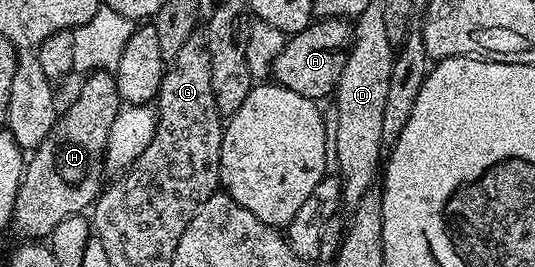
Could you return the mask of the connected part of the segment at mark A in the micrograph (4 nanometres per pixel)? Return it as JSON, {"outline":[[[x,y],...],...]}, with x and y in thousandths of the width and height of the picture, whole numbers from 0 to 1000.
{"outline":[[[593,71],[572,112],[544,124],[533,146],[527,202],[512,217],[507,296],[535,337],[550,337],[550,352],[564,352],[564,367],[598,382],[604,360],[619,363],[658,180],[658,112],[649,71]]]}

